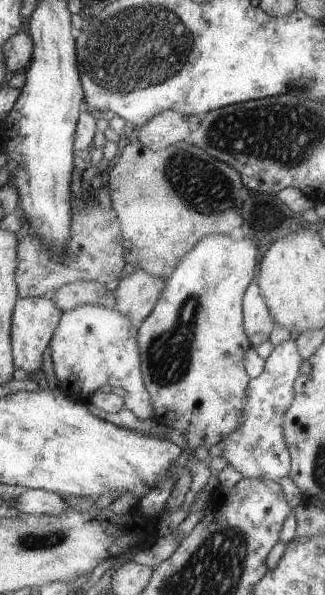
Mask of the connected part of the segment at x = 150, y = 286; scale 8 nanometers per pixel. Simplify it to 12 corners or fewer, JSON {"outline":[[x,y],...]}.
{"outline":[[134,270],[114,284],[115,309],[138,328],[166,281]]}

